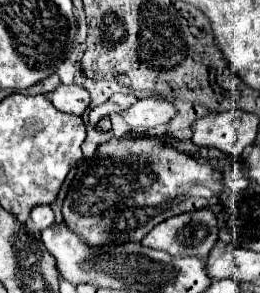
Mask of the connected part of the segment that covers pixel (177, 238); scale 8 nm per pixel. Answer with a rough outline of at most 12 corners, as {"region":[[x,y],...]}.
{"region":[[207,208],[157,224],[141,244],[207,258],[217,220]]}

